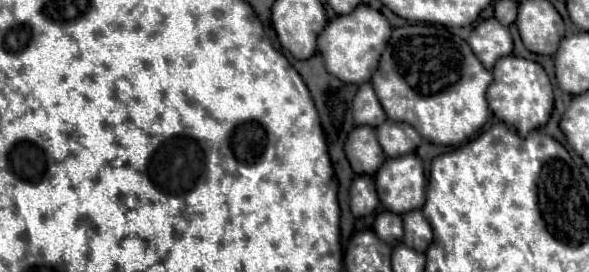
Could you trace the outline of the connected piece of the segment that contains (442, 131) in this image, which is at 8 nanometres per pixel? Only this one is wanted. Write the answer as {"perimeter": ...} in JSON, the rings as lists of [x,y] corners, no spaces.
{"perimeter":[[[412,24],[392,32],[372,86],[390,120],[410,122],[432,144],[458,146],[486,124],[486,88],[492,80],[494,76],[474,58],[468,42],[438,24]]]}

